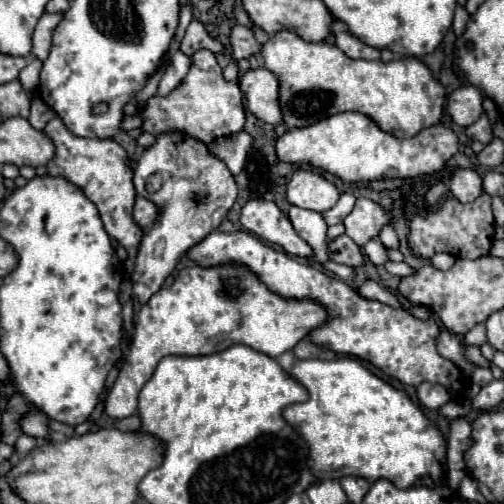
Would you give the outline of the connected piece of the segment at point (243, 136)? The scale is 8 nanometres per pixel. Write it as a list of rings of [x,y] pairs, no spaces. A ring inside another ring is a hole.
[[[242,130],[242,132],[236,132],[234,136],[222,136],[218,140],[212,140],[208,144],[208,152],[218,160],[222,160],[228,166],[228,170],[236,176],[244,168],[246,154],[252,144],[254,144],[254,138]]]

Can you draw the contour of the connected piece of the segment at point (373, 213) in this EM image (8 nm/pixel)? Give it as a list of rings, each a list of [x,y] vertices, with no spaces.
[[[358,198],[354,210],[346,216],[344,226],[346,226],[346,234],[358,246],[364,246],[370,238],[378,236],[380,230],[390,222],[392,222],[392,216],[384,212],[376,202],[368,198]]]

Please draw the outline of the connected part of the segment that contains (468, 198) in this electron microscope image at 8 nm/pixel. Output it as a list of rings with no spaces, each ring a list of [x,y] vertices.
[[[458,168],[452,180],[448,182],[448,188],[454,194],[454,198],[458,198],[460,202],[472,202],[484,192],[482,176],[470,168]]]

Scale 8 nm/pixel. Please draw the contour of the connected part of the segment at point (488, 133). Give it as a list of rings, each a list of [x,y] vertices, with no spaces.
[[[482,114],[480,120],[476,120],[472,126],[466,128],[466,136],[470,140],[480,140],[482,144],[490,144],[490,140],[494,138],[494,134],[492,134],[492,124],[486,118],[486,114]]]

